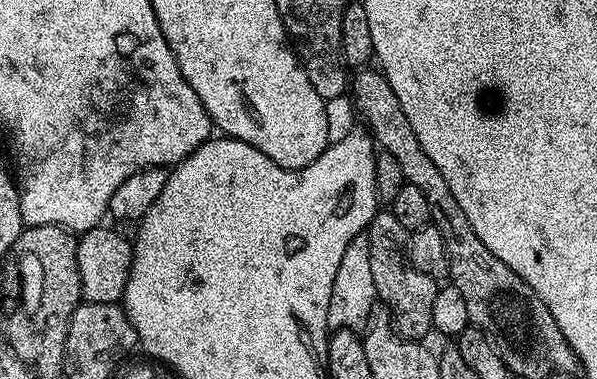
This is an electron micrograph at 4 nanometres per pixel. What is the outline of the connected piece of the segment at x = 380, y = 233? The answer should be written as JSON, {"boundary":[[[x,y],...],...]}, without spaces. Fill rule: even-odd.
{"boundary":[[[392,210],[378,211],[367,229],[377,300],[389,307],[388,315],[398,336],[403,336],[406,340],[420,341],[425,338],[421,336],[434,331],[432,307],[439,284],[427,274],[415,270],[415,266],[411,266],[409,255],[405,253],[409,245],[409,233],[406,228],[399,226],[399,218],[395,218]]]}

